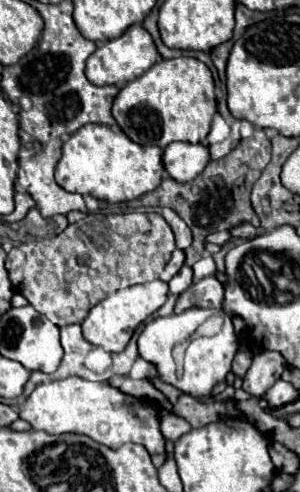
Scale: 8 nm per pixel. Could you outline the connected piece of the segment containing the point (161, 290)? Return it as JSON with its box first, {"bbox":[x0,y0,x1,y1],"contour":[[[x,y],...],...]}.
{"bbox":[82,280,168,352],"contour":[[[162,280],[116,290],[90,310],[90,314],[82,322],[82,334],[92,346],[104,348],[106,352],[122,352],[130,342],[136,326],[144,322],[152,312],[156,312],[166,302],[166,298],[168,298],[168,284]]]}

